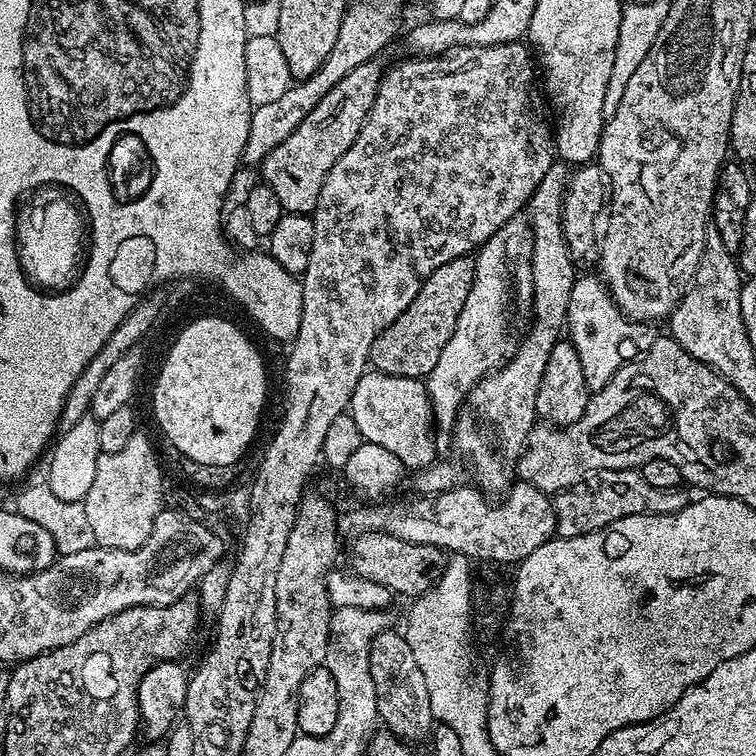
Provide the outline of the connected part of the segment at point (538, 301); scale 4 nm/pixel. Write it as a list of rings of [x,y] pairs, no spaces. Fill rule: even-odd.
[[[553,162],[546,170],[546,178],[538,182],[526,205],[526,219],[532,228],[532,311],[530,327],[525,331],[516,353],[494,372],[483,376],[464,398],[464,405],[456,416],[456,448],[464,455],[463,463],[476,475],[475,487],[485,494],[507,493],[517,479],[516,463],[528,440],[530,430],[537,423],[536,399],[538,382],[546,371],[550,350],[561,339],[568,319],[570,290],[578,269],[568,252],[562,230],[564,195],[568,189],[569,165]]]

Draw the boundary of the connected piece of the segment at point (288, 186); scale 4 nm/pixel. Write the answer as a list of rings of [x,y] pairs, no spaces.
[[[379,59],[362,62],[362,66],[350,70],[350,74],[346,74],[346,78],[342,78],[342,82],[338,82],[338,86],[334,86],[334,90],[330,90],[330,94],[326,94],[326,98],[322,98],[322,102],[318,102],[314,110],[310,110],[310,114],[306,114],[298,128],[284,142],[278,142],[278,146],[274,146],[270,154],[266,154],[262,165],[262,180],[270,186],[270,190],[274,190],[274,195],[278,202],[282,202],[285,213],[310,214],[318,206],[318,194],[322,194],[322,182],[326,182],[326,174],[330,174],[334,162],[338,162],[338,158],[342,158],[342,154],[350,150],[354,138],[358,138],[362,130],[364,117],[370,114],[370,106],[374,106],[374,98],[380,89],[380,79],[386,71],[385,65],[380,63]]]

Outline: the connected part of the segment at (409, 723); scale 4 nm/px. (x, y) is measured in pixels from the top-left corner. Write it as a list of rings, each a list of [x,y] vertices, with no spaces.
[[[388,628],[379,632],[371,642],[370,674],[374,681],[377,715],[387,731],[407,743],[418,744],[429,737],[434,726],[430,694],[427,693],[426,678],[415,661],[410,644],[401,631],[392,631]]]

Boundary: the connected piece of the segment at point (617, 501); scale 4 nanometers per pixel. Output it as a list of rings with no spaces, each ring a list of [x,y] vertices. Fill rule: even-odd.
[[[603,468],[589,472],[569,488],[555,493],[556,536],[574,538],[610,526],[615,520],[627,516],[669,516],[690,503],[690,496],[684,491],[683,487],[660,490],[658,486],[649,486],[638,470],[630,468]]]

